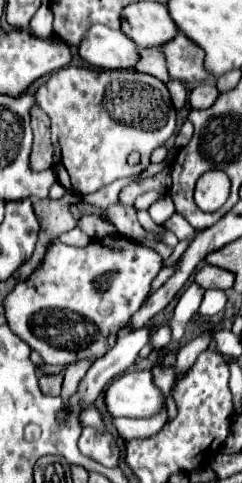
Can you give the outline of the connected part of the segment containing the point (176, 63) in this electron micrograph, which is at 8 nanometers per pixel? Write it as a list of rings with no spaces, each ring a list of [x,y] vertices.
[[[178,34],[172,42],[162,46],[166,54],[166,66],[174,80],[180,82],[204,82],[210,72],[204,66],[204,50],[184,34]]]

